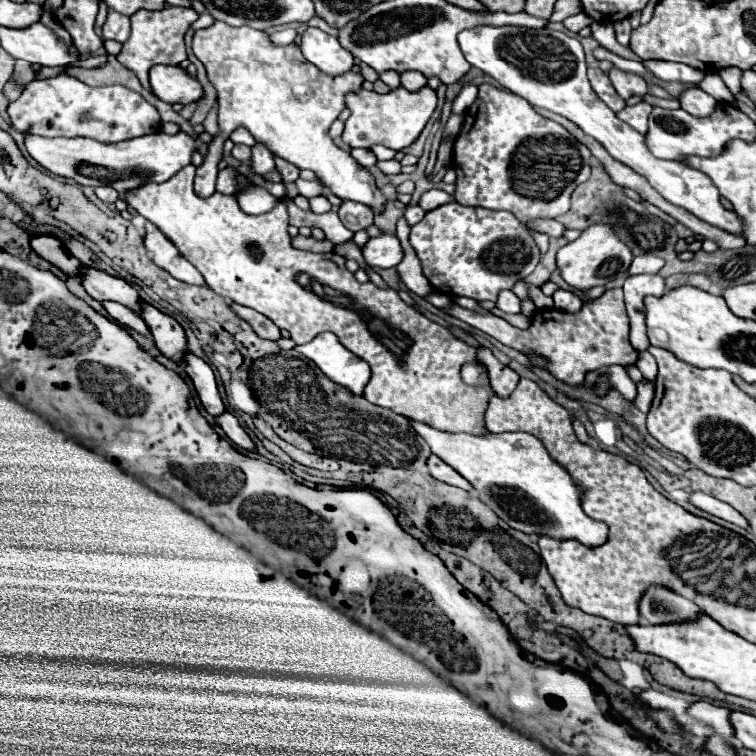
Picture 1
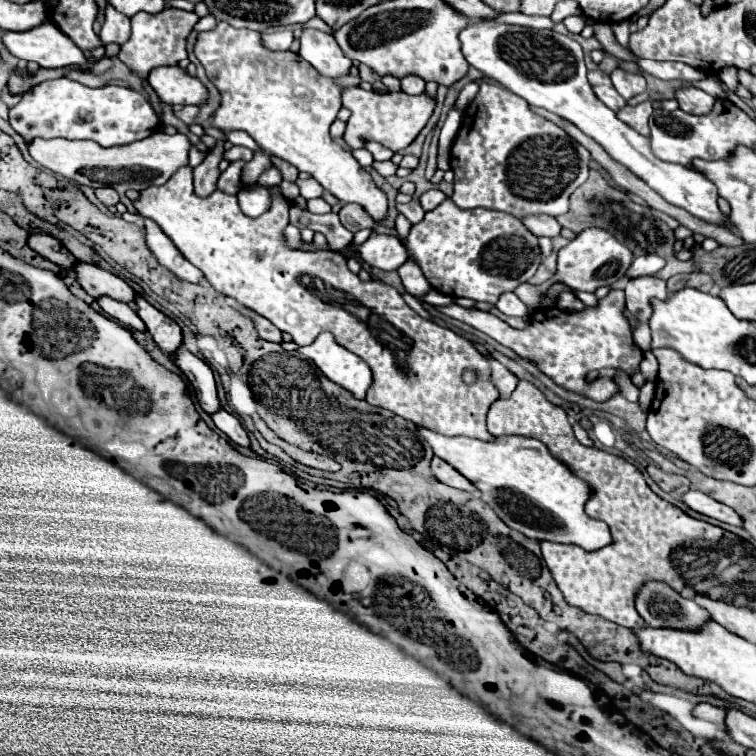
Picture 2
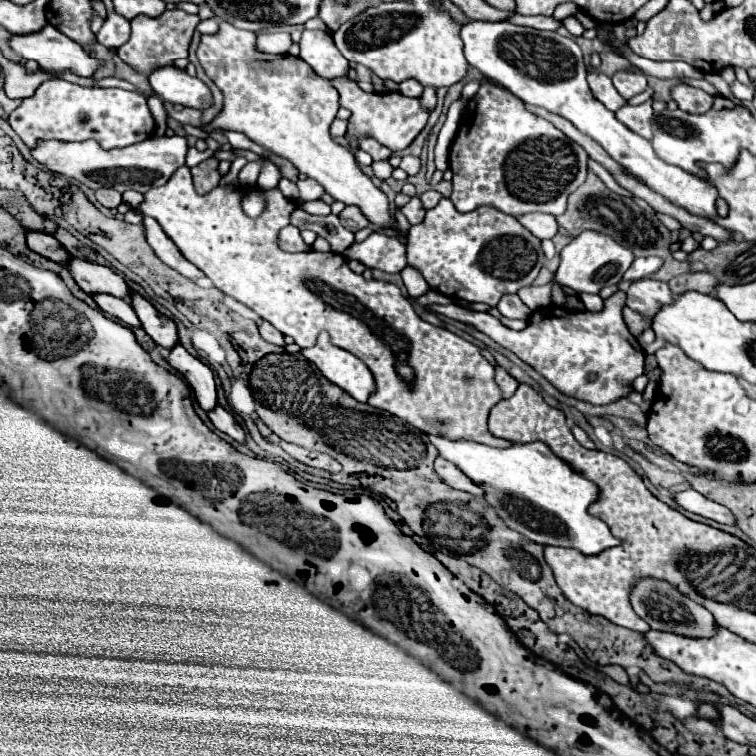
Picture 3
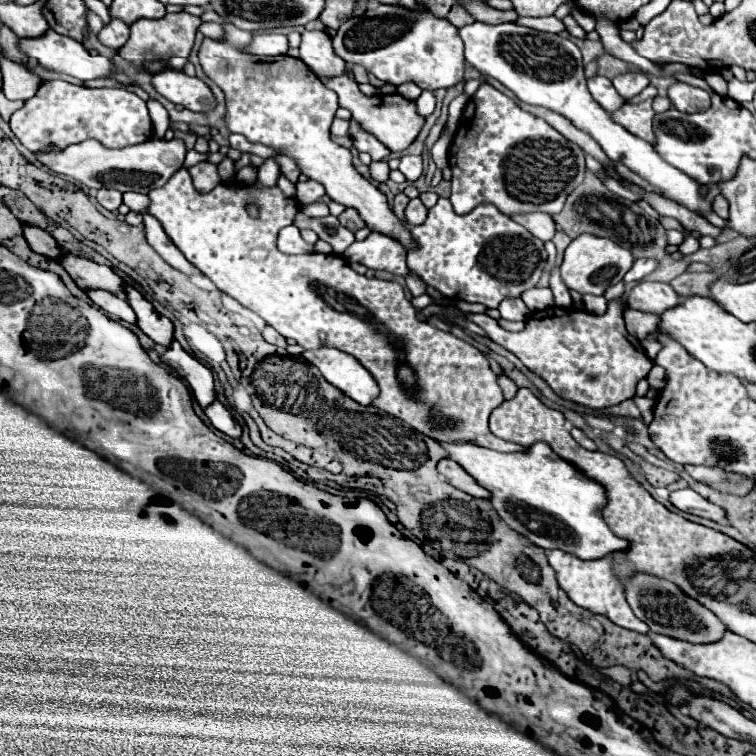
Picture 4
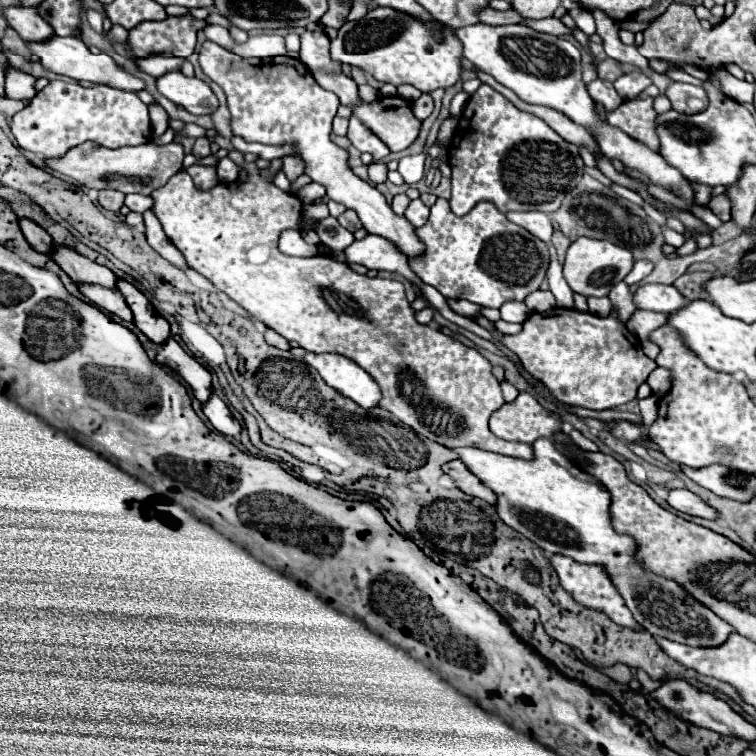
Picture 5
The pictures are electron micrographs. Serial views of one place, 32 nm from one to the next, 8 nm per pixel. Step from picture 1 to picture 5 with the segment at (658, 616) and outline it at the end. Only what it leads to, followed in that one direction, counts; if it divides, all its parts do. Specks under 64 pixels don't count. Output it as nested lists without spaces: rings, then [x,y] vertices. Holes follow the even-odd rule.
[[[546,438],[534,442],[532,460],[500,456],[480,448],[450,448],[480,482],[496,494],[498,516],[516,532],[532,540],[542,550],[560,552],[576,562],[604,564],[612,582],[618,586],[634,618],[654,636],[662,636],[688,646],[718,646],[734,630],[712,610],[694,600],[676,582],[642,570],[634,562],[636,542],[630,536],[616,534],[610,518],[610,494],[600,480],[576,468]]]

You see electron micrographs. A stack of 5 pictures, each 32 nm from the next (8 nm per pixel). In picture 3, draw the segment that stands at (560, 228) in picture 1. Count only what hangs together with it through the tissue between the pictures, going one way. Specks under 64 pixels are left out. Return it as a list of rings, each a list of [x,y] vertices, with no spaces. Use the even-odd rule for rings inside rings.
[[[524,214],[518,218],[536,238],[554,238],[558,234],[558,222],[550,214]]]

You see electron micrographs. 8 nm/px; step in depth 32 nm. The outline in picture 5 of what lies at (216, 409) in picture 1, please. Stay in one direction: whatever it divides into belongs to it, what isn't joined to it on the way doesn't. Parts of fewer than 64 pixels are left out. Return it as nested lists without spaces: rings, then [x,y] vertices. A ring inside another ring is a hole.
[[[170,338],[166,344],[162,344],[162,350],[156,356],[158,364],[170,366],[182,380],[186,380],[194,392],[194,396],[200,400],[200,404],[208,402],[208,396],[212,396],[212,374],[208,368],[204,368],[194,356],[182,350],[182,346]]]

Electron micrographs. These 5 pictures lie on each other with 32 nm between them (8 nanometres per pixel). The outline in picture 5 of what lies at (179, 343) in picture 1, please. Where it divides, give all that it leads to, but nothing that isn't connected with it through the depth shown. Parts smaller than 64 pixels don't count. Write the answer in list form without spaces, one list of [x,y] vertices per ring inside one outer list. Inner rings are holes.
[[[120,280],[118,290],[124,294],[126,304],[132,308],[134,324],[138,326],[138,330],[144,332],[152,342],[166,344],[166,340],[170,338],[170,322],[164,316],[160,316],[150,304],[150,300],[130,282]]]

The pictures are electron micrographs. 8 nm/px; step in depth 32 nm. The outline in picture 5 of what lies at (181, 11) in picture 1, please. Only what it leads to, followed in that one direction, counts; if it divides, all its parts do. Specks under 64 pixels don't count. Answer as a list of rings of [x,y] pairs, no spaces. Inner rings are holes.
[[[190,14],[168,16],[160,22],[144,22],[132,28],[128,38],[128,48],[134,60],[148,56],[180,56],[188,58],[194,52],[196,32],[207,22]],[[161,108],[161,111],[159,109],[159,111],[149,111],[150,114],[150,120],[152,122],[152,129],[154,135],[156,137],[161,136],[162,134],[164,134],[164,132],[169,128],[168,126],[168,114],[167,112]]]

